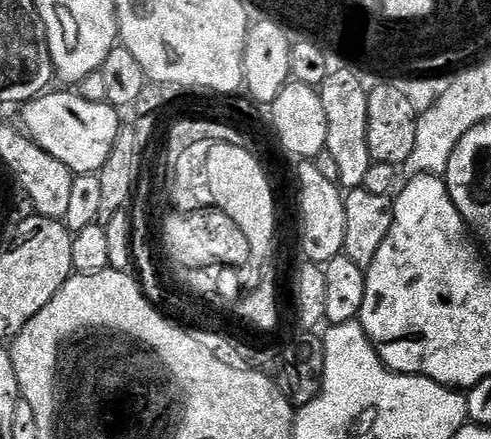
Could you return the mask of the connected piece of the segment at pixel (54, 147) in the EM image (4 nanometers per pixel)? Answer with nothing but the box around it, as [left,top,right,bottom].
[21,89,124,175]

